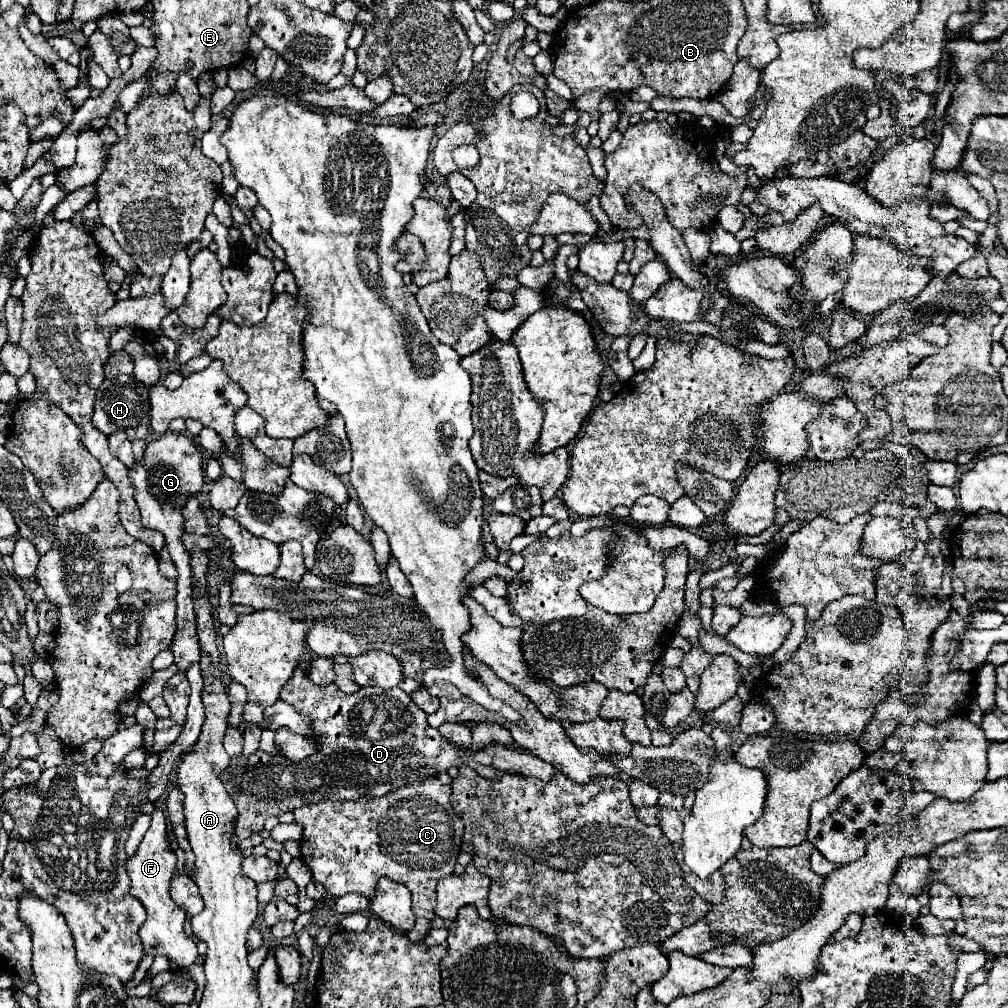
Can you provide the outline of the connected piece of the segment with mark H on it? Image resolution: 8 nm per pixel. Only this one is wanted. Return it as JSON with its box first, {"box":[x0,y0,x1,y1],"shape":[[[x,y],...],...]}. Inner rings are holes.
{"box":[92,375,150,441],"shape":[[[118,375],[118,377],[112,377],[112,379],[104,379],[102,385],[96,391],[96,403],[94,403],[94,415],[92,415],[94,427],[100,429],[104,435],[110,435],[114,431],[126,431],[130,441],[148,439],[150,437],[148,391],[150,391],[150,387],[146,387],[134,375]]]}

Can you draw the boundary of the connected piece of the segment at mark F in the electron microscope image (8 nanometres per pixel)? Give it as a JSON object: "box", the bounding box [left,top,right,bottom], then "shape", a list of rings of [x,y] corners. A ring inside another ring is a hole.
{"box":[126,807,198,969],"shape":[[[156,807],[150,817],[152,817],[150,829],[146,831],[136,853],[132,857],[128,857],[128,861],[126,861],[128,863],[126,871],[128,871],[130,881],[132,881],[130,893],[148,911],[148,919],[140,927],[140,939],[142,939],[144,955],[166,955],[176,965],[176,969],[188,969],[196,961],[198,949],[196,949],[196,943],[184,933],[186,913],[170,899],[170,893],[168,893],[170,879],[176,873],[176,853],[170,849],[164,811],[160,807]]]}

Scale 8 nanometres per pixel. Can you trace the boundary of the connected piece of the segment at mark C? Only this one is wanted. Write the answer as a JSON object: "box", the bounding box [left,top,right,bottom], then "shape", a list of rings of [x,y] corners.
{"box":[294,777,462,941],"shape":[[[426,777],[418,785],[404,785],[390,789],[384,797],[362,795],[358,801],[330,801],[324,799],[314,805],[304,805],[294,811],[296,823],[304,827],[300,851],[302,859],[312,871],[316,883],[324,885],[326,893],[332,897],[342,897],[346,893],[360,893],[372,897],[380,877],[390,877],[406,885],[412,893],[412,909],[416,925],[408,931],[410,941],[422,941],[430,929],[430,919],[434,917],[434,891],[440,877],[454,871],[454,863],[462,845],[462,819],[454,815],[450,805],[450,785],[442,785],[436,777]]]}

